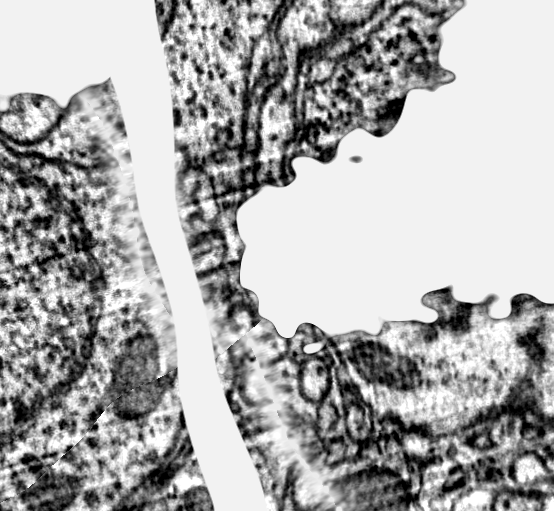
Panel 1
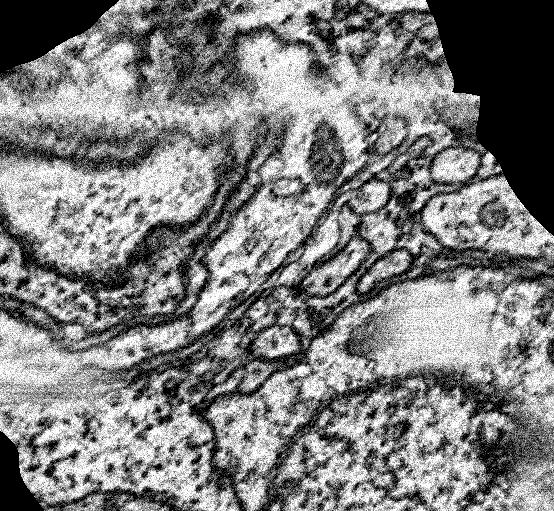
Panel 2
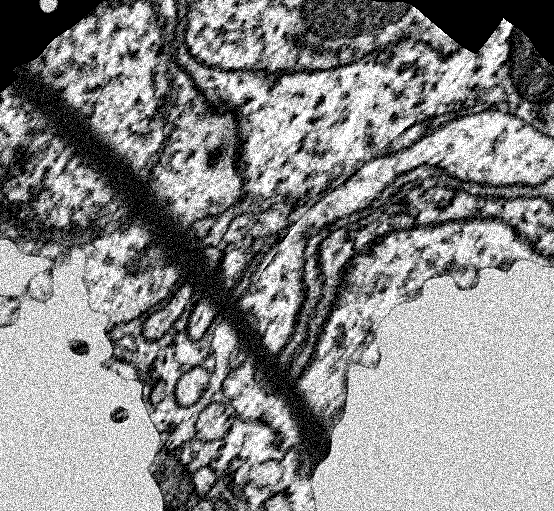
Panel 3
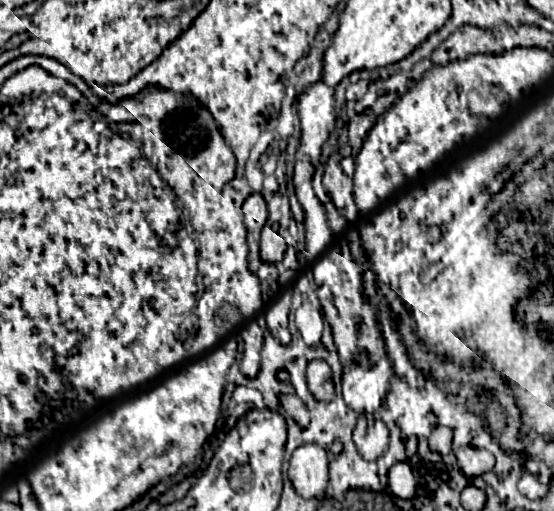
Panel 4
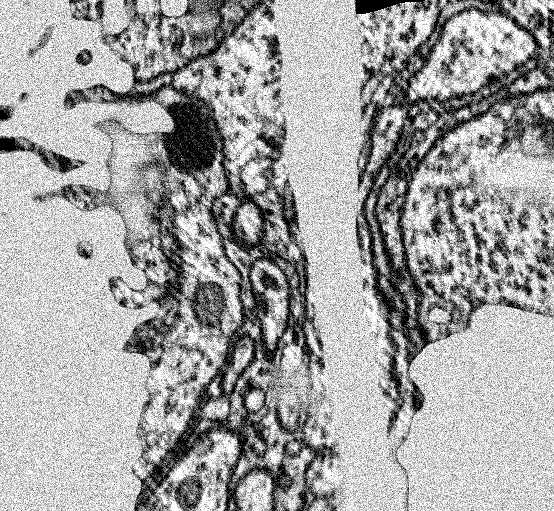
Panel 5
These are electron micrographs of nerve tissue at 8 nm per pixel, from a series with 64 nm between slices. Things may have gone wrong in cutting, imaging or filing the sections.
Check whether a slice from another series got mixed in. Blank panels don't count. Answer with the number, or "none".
none

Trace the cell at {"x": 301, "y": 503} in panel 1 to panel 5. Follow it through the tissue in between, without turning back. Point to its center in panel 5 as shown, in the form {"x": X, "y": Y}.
{"x": 255, "y": 497}

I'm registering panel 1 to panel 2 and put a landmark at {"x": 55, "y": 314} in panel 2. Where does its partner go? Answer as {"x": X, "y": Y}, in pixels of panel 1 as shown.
{"x": 343, "y": 70}

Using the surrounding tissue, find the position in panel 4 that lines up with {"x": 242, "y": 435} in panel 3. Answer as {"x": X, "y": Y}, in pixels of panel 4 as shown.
{"x": 397, "y": 426}

